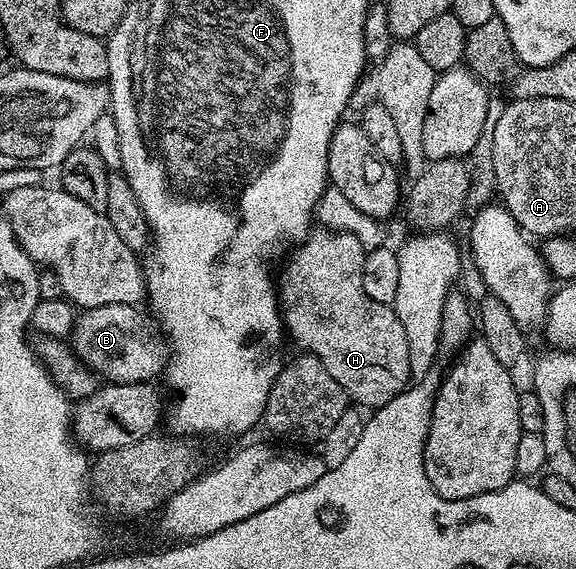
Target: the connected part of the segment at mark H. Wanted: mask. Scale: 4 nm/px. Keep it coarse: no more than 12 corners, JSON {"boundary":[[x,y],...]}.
{"boundary":[[315,228],[283,267],[282,323],[355,406],[412,381],[367,249]]}

